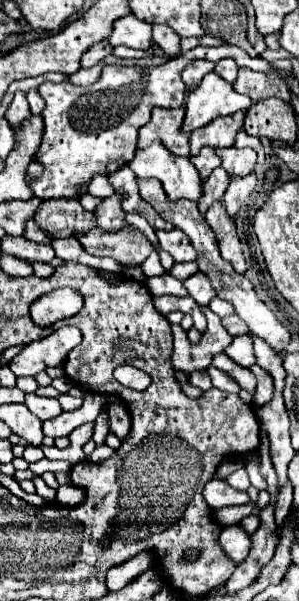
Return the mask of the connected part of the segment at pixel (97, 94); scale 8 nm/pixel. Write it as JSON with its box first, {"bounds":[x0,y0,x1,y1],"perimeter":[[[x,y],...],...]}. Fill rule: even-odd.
{"bounds":[26,46,280,200],"perimeter":[[[198,46],[198,48],[194,48],[194,50],[188,50],[188,52],[184,52],[184,54],[180,54],[180,56],[176,56],[176,58],[172,58],[172,60],[168,60],[166,64],[162,64],[162,66],[152,66],[152,68],[144,68],[144,66],[104,66],[104,70],[102,70],[102,74],[100,74],[100,78],[92,84],[92,86],[74,86],[74,84],[70,84],[70,82],[60,82],[60,84],[54,84],[54,82],[44,82],[40,88],[38,88],[38,92],[40,92],[40,96],[44,98],[44,102],[46,102],[46,106],[44,106],[44,110],[42,110],[42,120],[44,120],[44,136],[42,136],[42,144],[40,144],[40,148],[36,150],[36,154],[34,154],[34,162],[38,162],[38,164],[42,164],[42,174],[40,176],[26,176],[26,182],[30,184],[30,188],[32,188],[32,192],[34,192],[34,196],[38,196],[40,200],[50,200],[50,198],[76,198],[78,196],[78,188],[80,186],[88,186],[88,182],[94,178],[94,176],[110,176],[114,170],[118,170],[118,168],[122,168],[122,166],[126,166],[132,158],[134,158],[134,152],[136,152],[136,142],[138,142],[138,130],[150,120],[150,110],[154,108],[154,106],[164,106],[164,108],[178,108],[178,106],[182,106],[184,104],[184,82],[180,80],[180,70],[184,70],[184,66],[188,64],[188,62],[192,62],[192,60],[198,60],[198,58],[204,58],[204,60],[212,60],[212,62],[220,62],[222,58],[234,58],[236,60],[236,64],[238,66],[248,66],[248,68],[252,68],[252,70],[262,70],[262,72],[276,72],[276,74],[280,74],[278,70],[272,70],[270,68],[270,64],[266,62],[266,60],[262,60],[260,56],[258,58],[250,58],[242,48],[238,48],[238,46],[218,46],[218,48],[204,48],[204,46]]]}

